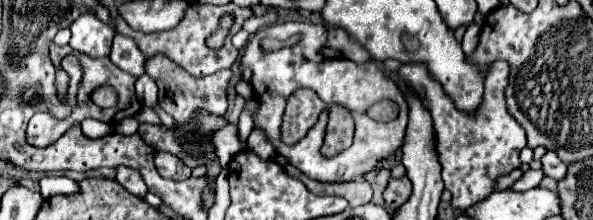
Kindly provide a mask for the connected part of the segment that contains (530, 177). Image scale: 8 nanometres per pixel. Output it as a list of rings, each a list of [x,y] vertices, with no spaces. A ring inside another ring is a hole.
[[[526,170],[524,174],[522,174],[522,178],[518,180],[518,182],[514,182],[512,186],[510,186],[510,190],[514,190],[514,192],[526,192],[526,190],[530,190],[530,188],[536,188],[538,184],[540,184],[540,180],[542,180],[542,170]]]

